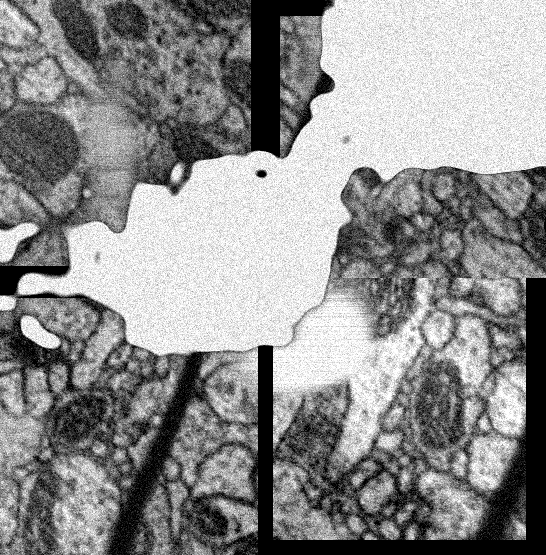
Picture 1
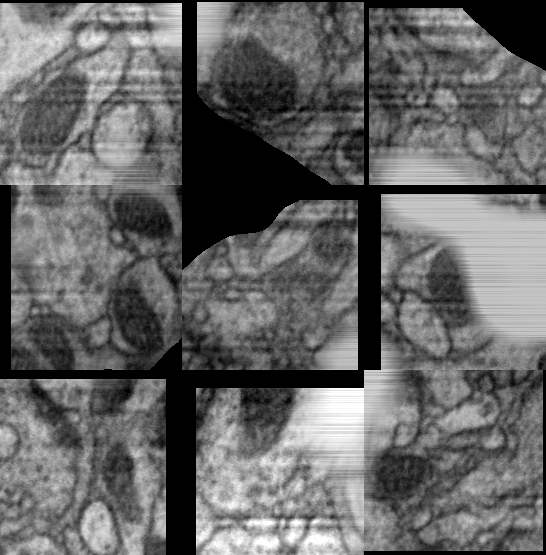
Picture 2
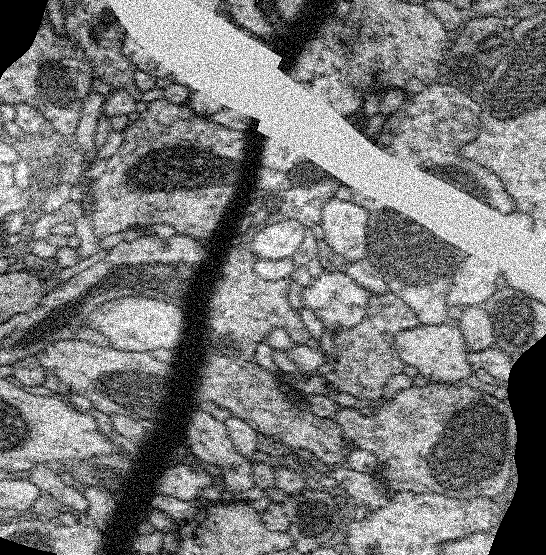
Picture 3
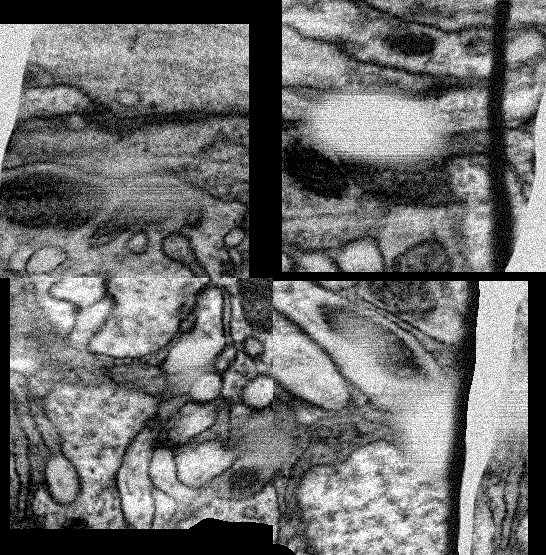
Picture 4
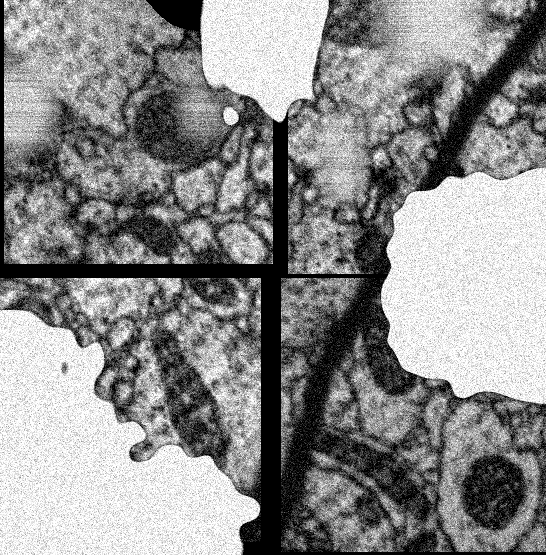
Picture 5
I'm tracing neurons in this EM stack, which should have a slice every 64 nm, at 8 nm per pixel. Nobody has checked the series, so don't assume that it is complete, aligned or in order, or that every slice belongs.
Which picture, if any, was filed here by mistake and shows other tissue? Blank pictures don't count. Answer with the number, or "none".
4

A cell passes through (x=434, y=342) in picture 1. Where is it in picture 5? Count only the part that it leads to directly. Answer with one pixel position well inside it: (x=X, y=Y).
(x=423, y=459)

